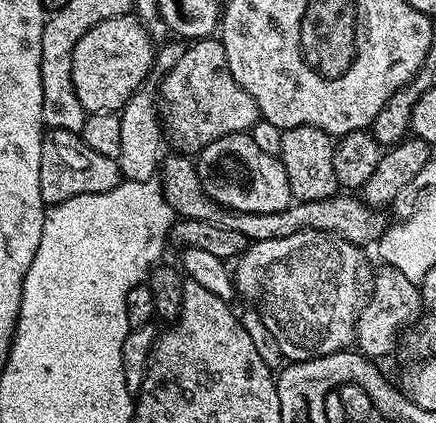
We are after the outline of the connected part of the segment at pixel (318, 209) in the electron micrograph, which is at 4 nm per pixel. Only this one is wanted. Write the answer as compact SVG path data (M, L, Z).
M174 153L169 154L162 160L161 177L163 182L161 188L164 191L166 202L172 206L176 216L192 219L193 221L209 221L213 225L221 225L225 229L233 229L246 236L249 241L260 243L261 241L273 241L277 237L293 237L293 233L301 233L302 231L324 231L327 235L338 235L339 238L349 241L356 245L364 245L363 243L378 244L380 237L389 226L389 219L382 215L384 213L378 206L371 206L364 202L362 198L356 197L351 193L337 193L332 199L322 199L321 201L292 201L288 207L281 209L277 213L241 213L240 211L228 211L226 207L215 203L211 199L209 193L205 191L201 183L201 177L197 173L195 163L192 162L186 154Z

